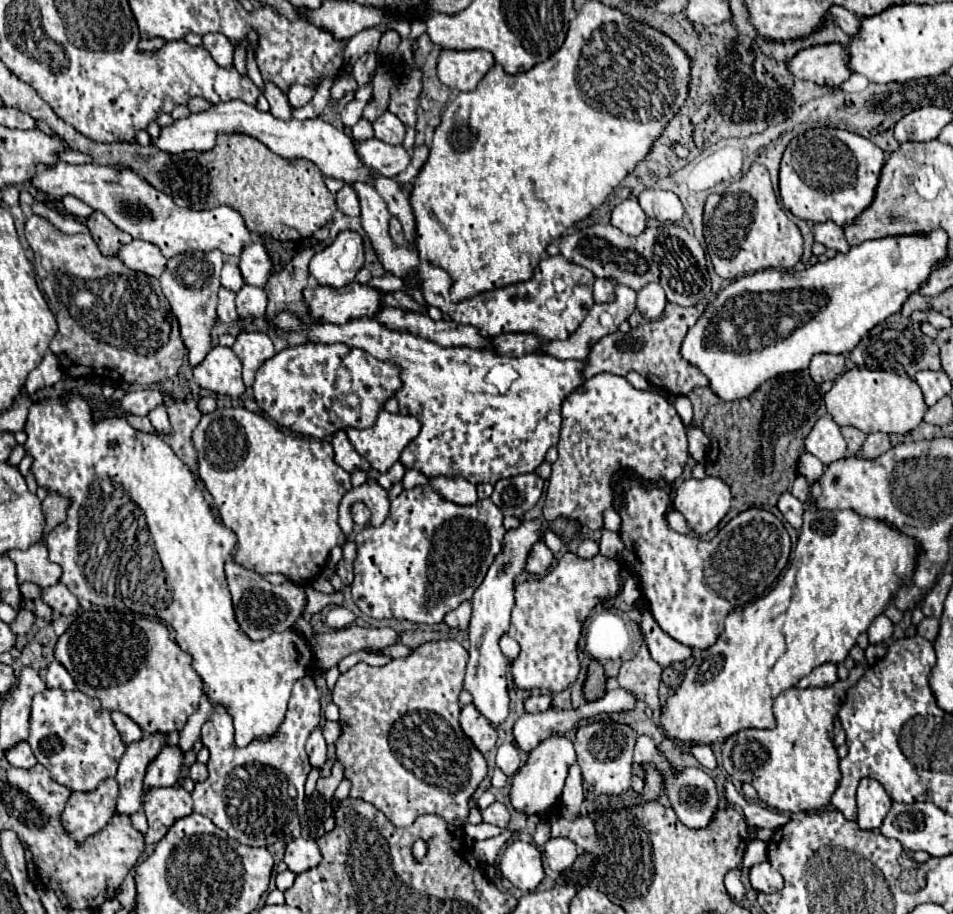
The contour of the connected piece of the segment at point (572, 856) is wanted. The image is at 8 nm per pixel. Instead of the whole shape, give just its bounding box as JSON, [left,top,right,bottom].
[544,838,578,872]

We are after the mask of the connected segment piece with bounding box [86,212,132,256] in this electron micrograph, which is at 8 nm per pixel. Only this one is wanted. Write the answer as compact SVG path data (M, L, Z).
M94 212L86 224L88 224L88 230L90 230L94 242L98 244L98 248L104 256L116 256L124 244L132 242L132 238L126 232L114 228L114 224L110 220L106 220L106 216L102 216L102 212Z

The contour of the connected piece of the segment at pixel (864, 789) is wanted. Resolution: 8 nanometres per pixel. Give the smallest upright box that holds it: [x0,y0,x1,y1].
[856,778,892,830]

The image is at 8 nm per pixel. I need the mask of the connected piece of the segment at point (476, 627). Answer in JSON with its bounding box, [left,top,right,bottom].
[464,520,540,728]

